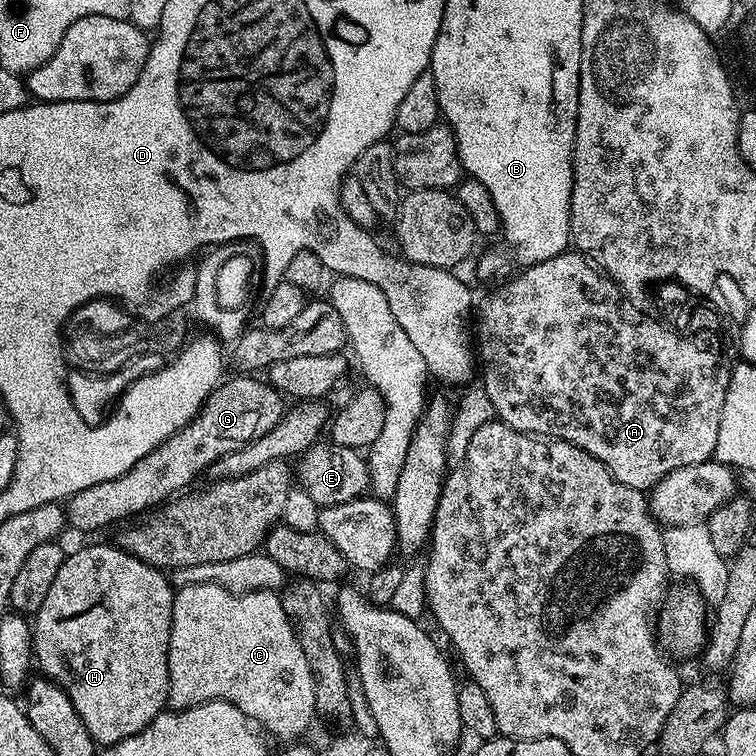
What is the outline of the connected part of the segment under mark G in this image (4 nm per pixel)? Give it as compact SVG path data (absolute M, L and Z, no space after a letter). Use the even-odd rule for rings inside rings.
M240 376L237 380L225 379L208 396L208 400L200 407L200 413L190 421L185 428L178 430L166 442L162 442L146 458L134 462L126 474L118 478L110 478L110 482L98 482L98 486L90 486L86 490L78 490L78 494L68 497L66 501L66 520L80 532L96 532L99 528L106 528L118 520L124 520L127 516L139 517L165 502L171 501L177 494L183 493L184 488L191 480L203 477L208 467L218 458L230 454L230 450L238 450L246 446L257 436L266 434L278 426L278 422L284 417L286 400L272 385L263 379L251 380L248 376Z

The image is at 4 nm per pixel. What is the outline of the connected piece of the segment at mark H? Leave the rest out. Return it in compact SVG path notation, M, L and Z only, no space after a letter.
M115 543L92 544L89 548L80 548L76 553L65 555L62 562L62 570L54 577L54 583L50 585L50 591L46 594L46 602L34 613L31 621L32 630L32 655L37 669L48 679L53 680L59 688L64 688L74 702L74 710L86 722L86 730L90 730L90 738L97 745L107 746L117 744L150 726L159 712L165 711L168 704L168 643L170 642L170 622L172 621L172 598L174 587L161 569L150 566L138 558L134 558L128 552L123 552Z

